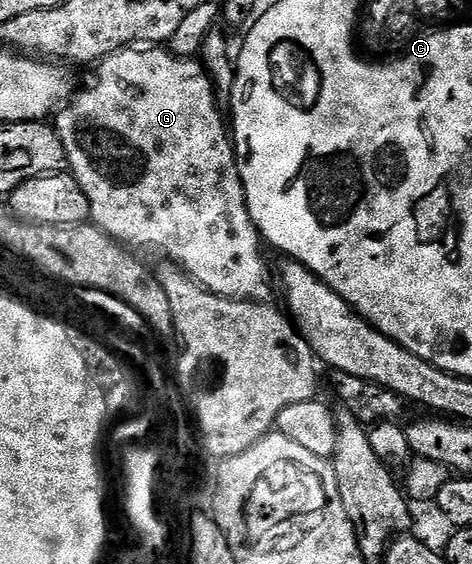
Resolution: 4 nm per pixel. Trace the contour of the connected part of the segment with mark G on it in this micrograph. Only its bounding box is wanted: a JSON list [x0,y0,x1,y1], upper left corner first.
[54,47,272,302]

